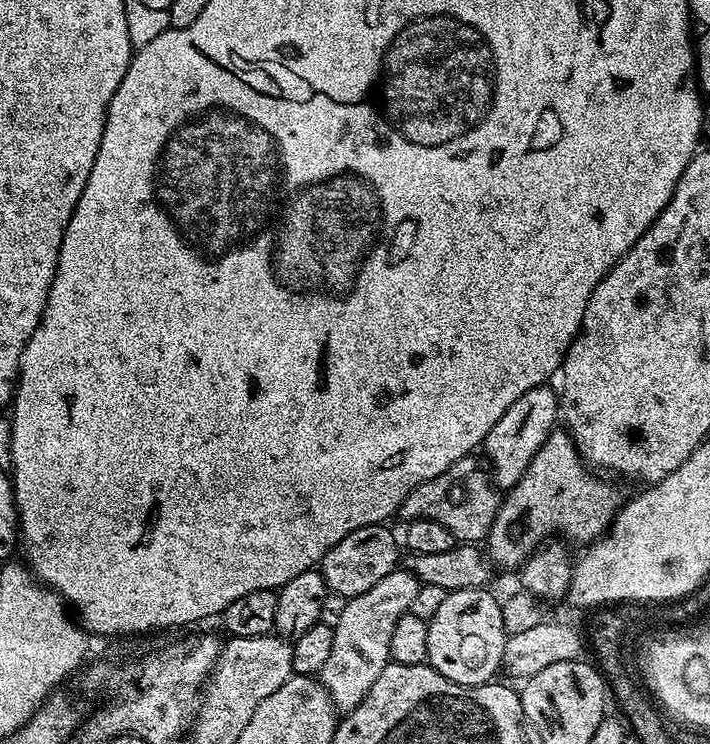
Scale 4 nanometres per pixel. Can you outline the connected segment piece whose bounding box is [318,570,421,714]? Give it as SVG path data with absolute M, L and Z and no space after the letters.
M397 570L386 574L382 582L370 586L366 594L358 594L348 600L346 610L342 610L342 618L338 618L338 626L334 628L334 650L330 650L330 658L326 658L326 666L322 666L318 674L320 683L332 697L333 708L347 714L358 707L362 698L366 698L370 686L374 686L374 682L378 679L378 674L382 674L384 667L390 663L388 655L390 638L394 635L394 625L397 624L398 618L402 618L402 614L408 611L412 596L418 594L420 585L420 581L413 572Z

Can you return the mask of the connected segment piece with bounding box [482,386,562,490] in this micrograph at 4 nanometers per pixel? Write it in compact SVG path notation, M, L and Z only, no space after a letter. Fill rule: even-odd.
M541 386L526 390L526 394L522 394L522 398L518 398L518 402L514 402L514 406L510 406L510 410L506 410L506 414L498 418L498 422L494 422L490 434L486 434L482 448L483 451L492 452L490 472L497 489L512 488L522 478L522 474L526 474L534 454L542 450L542 442L546 442L546 438L557 431L561 412L557 389Z

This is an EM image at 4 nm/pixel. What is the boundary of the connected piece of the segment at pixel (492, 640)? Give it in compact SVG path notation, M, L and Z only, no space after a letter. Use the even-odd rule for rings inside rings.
M487 587L463 588L446 594L434 618L428 620L426 634L427 663L442 678L467 688L489 683L504 662L504 647L508 632L500 609L501 601L488 593Z

